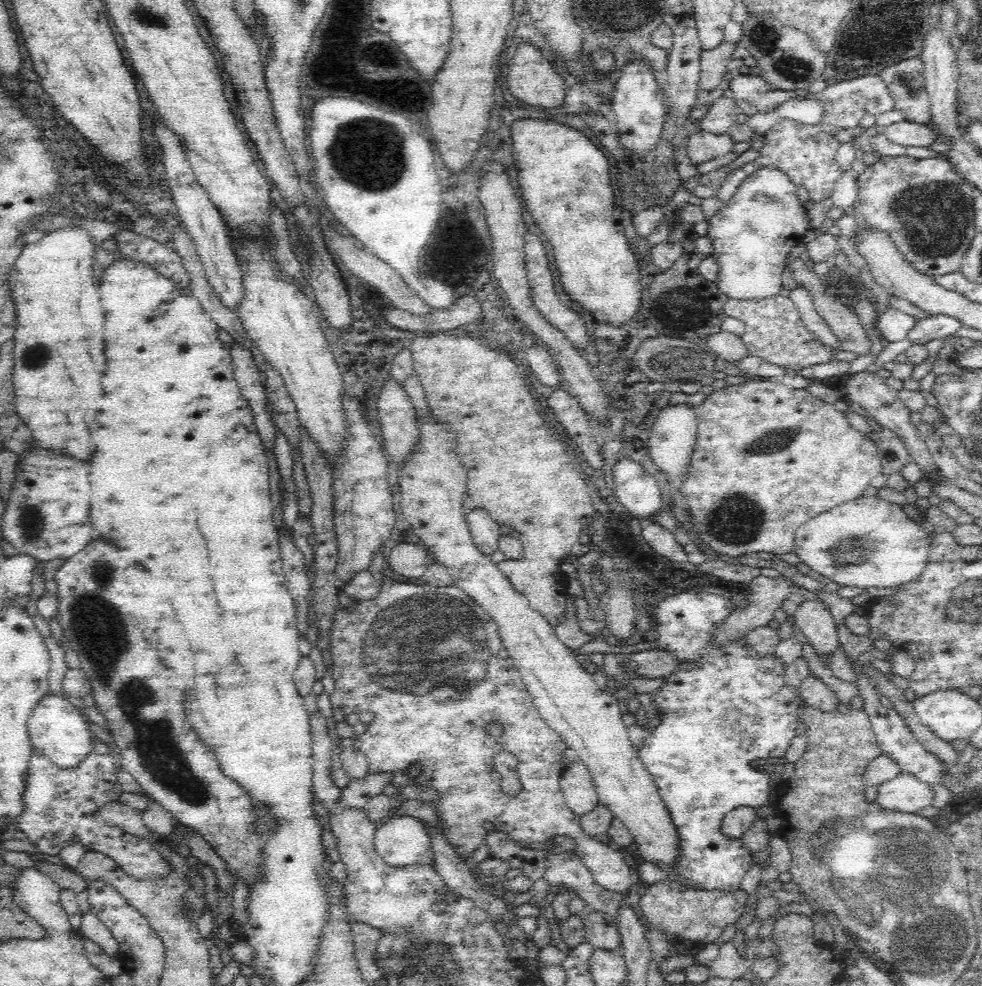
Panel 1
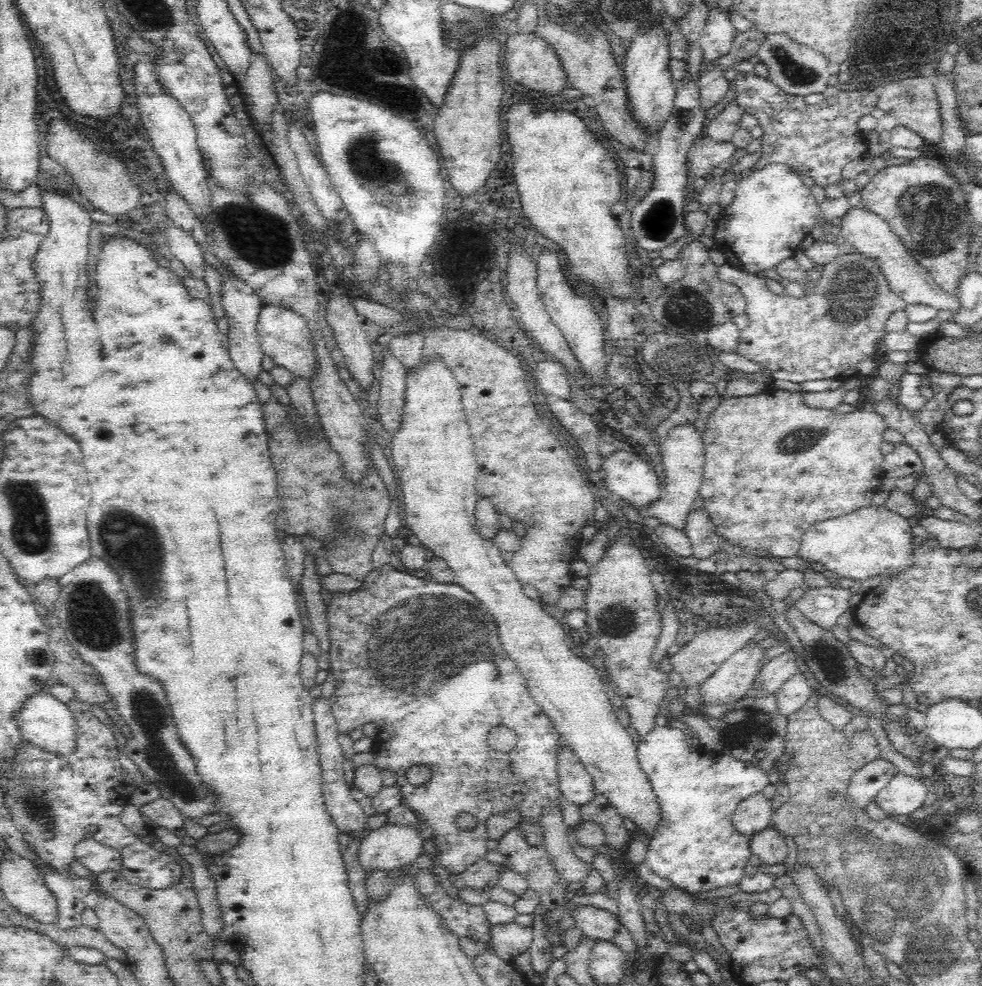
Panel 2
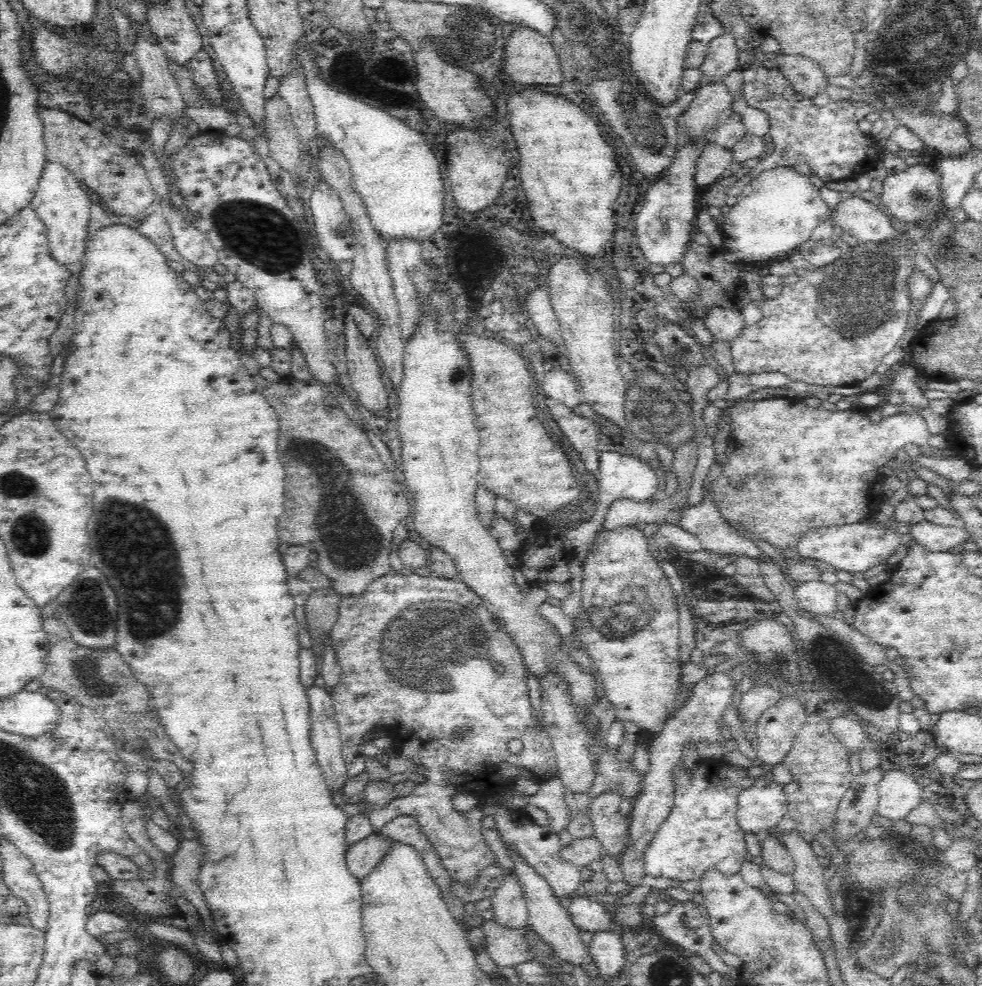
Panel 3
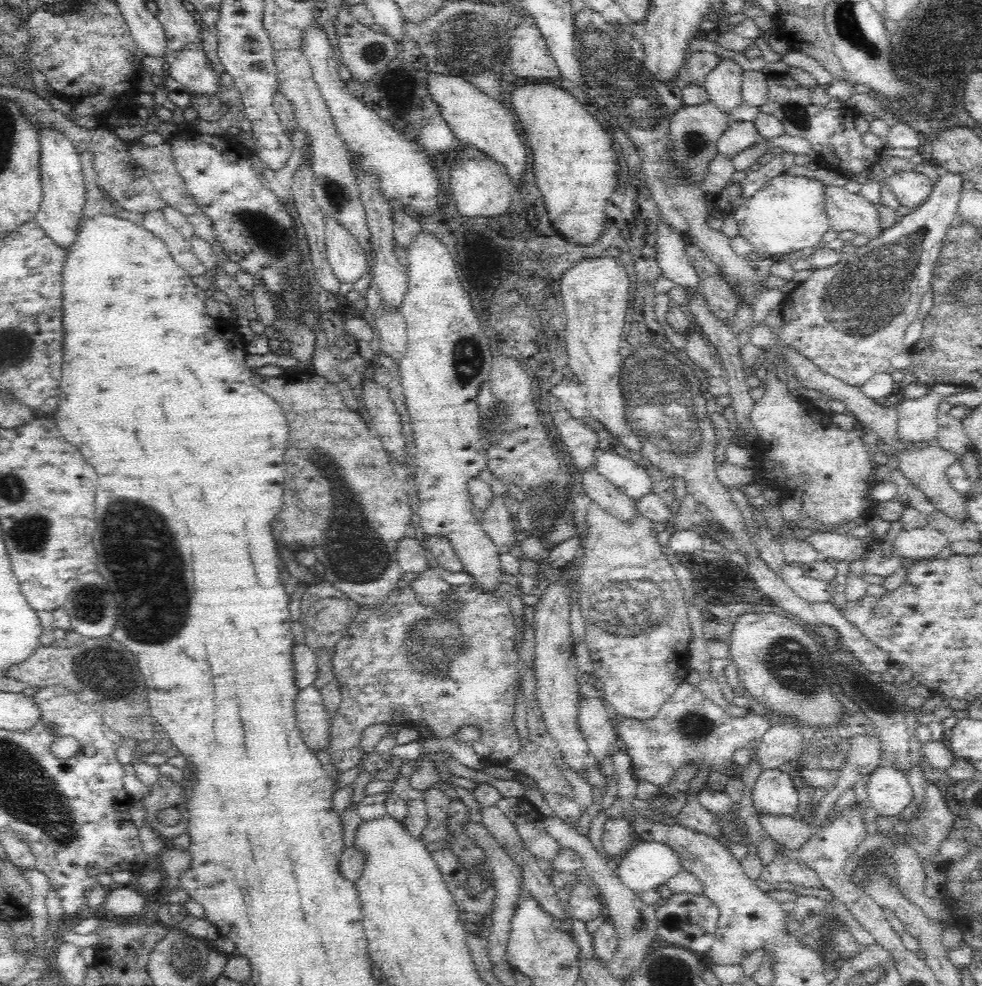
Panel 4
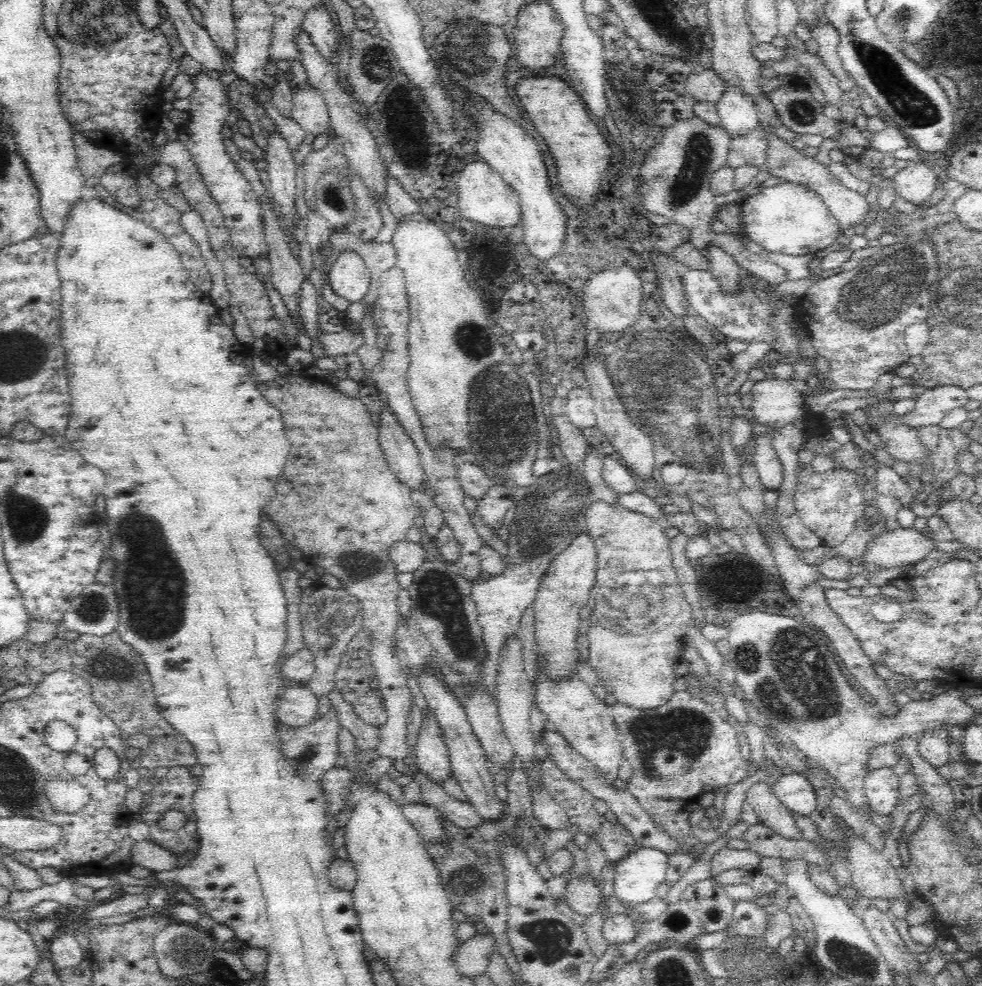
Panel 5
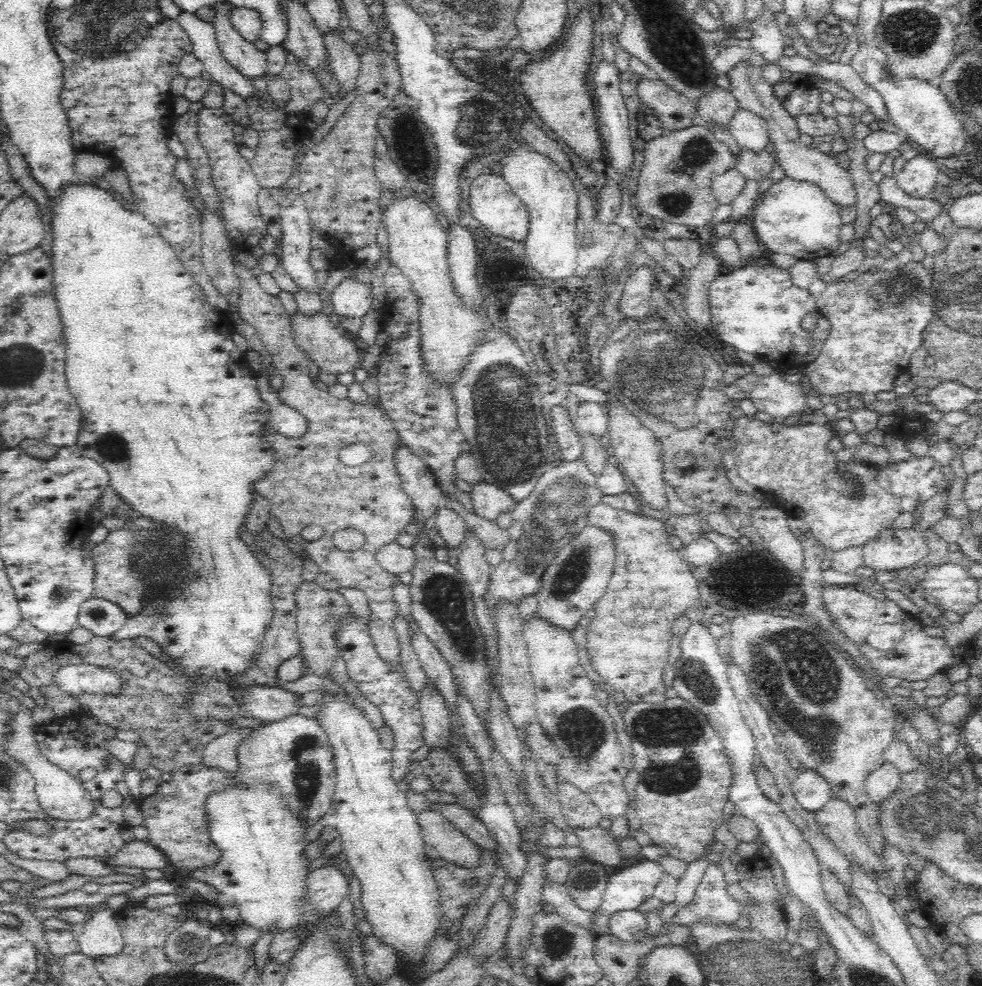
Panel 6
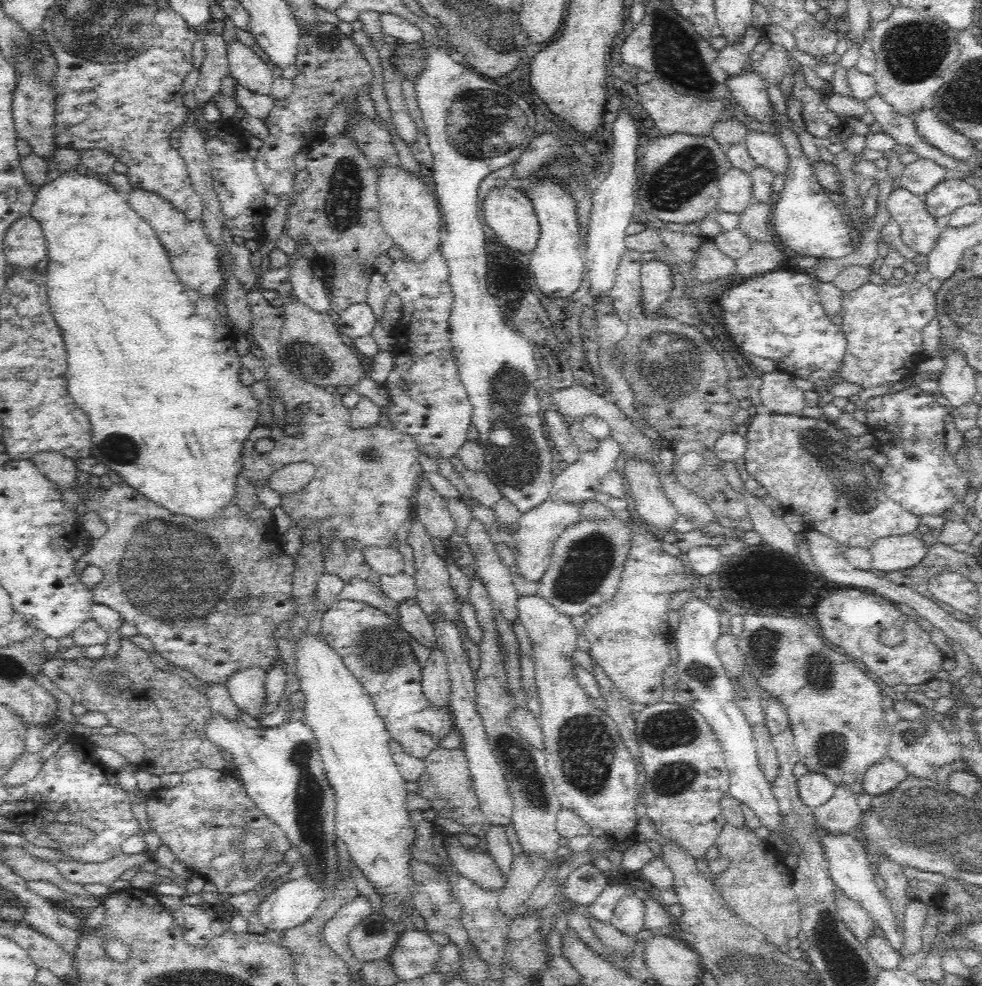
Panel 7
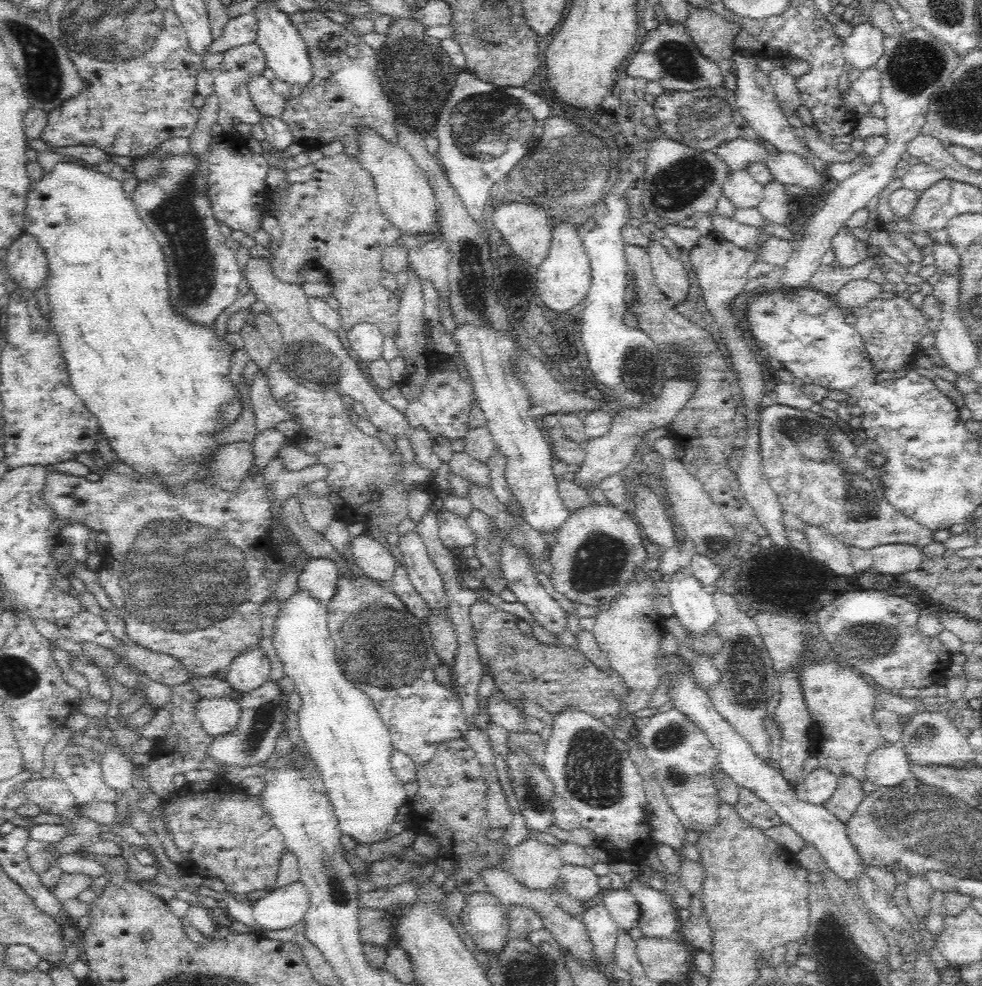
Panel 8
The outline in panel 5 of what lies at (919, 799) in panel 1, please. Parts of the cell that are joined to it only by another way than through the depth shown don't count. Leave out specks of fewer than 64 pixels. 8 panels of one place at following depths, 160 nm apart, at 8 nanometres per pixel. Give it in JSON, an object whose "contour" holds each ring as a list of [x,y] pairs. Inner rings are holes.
{"contour":[[[892,767],[872,770],[863,786],[871,810],[882,816],[890,815],[897,805],[898,786],[898,778]]]}

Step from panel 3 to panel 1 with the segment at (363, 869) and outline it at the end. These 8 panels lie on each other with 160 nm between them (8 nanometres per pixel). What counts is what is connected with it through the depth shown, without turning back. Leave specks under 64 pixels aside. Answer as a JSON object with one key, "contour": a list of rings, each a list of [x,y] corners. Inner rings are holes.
{"contour":[[[398,814],[380,825],[373,835],[376,854],[391,867],[432,865],[430,835],[416,817]]]}

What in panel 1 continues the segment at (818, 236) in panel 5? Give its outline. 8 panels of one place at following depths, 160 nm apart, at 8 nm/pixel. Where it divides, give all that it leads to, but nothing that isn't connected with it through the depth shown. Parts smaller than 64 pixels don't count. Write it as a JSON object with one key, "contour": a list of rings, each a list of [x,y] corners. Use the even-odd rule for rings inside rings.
{"contour":[[[762,168],[748,176],[734,197],[708,222],[707,236],[714,248],[711,256],[721,268],[716,283],[728,298],[766,299],[783,290],[784,260],[791,248],[812,230],[797,190],[790,177],[778,168]]]}

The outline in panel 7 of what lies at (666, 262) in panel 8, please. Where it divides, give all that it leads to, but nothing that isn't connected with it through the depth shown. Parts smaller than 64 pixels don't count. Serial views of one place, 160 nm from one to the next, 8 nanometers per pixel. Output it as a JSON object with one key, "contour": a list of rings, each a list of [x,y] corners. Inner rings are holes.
{"contour":[[[652,259],[644,262],[641,270],[643,311],[653,314],[670,300],[674,289],[672,265]]]}

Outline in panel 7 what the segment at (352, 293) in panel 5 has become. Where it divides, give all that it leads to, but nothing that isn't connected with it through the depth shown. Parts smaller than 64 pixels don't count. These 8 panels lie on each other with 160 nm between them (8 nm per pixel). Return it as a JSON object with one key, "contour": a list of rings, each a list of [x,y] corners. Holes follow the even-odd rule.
{"contour":[[[366,303],[350,305],[339,315],[338,329],[342,335],[345,334],[354,341],[360,337],[372,337],[372,330],[374,330],[377,321],[370,305],[366,305]]]}

